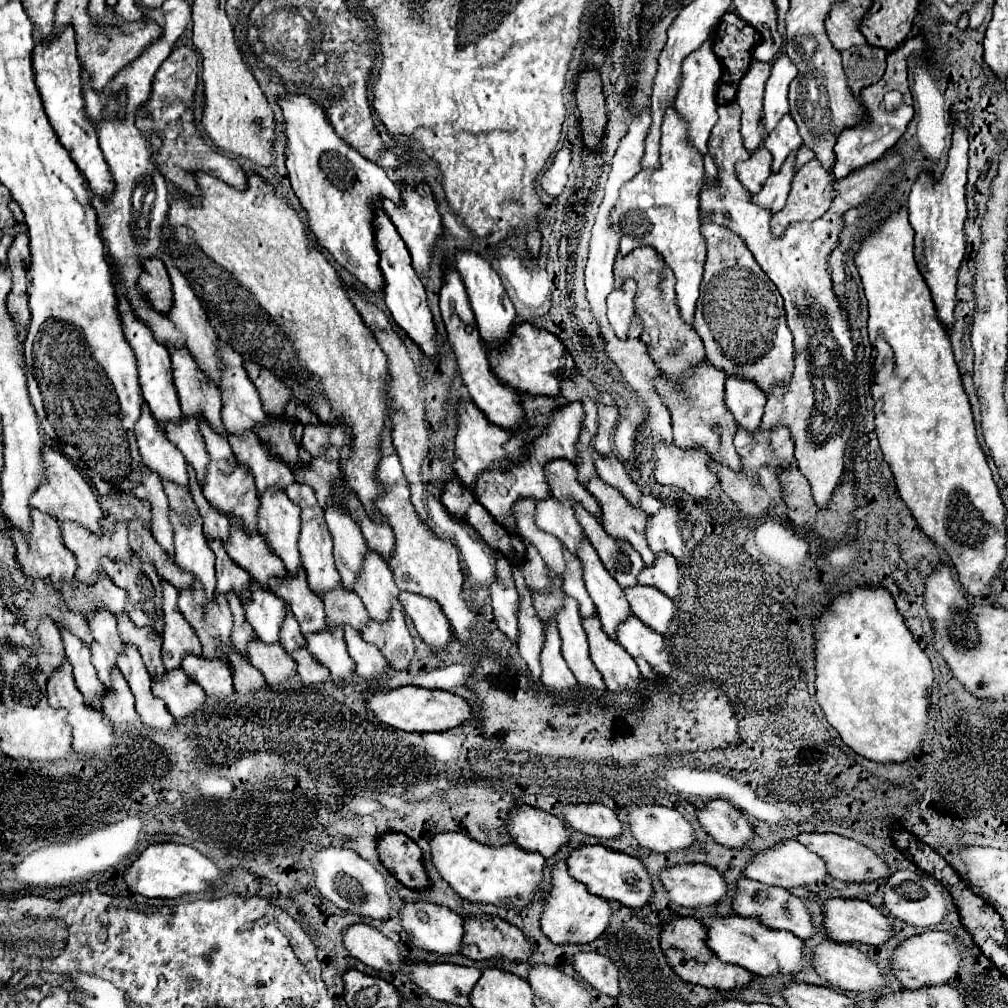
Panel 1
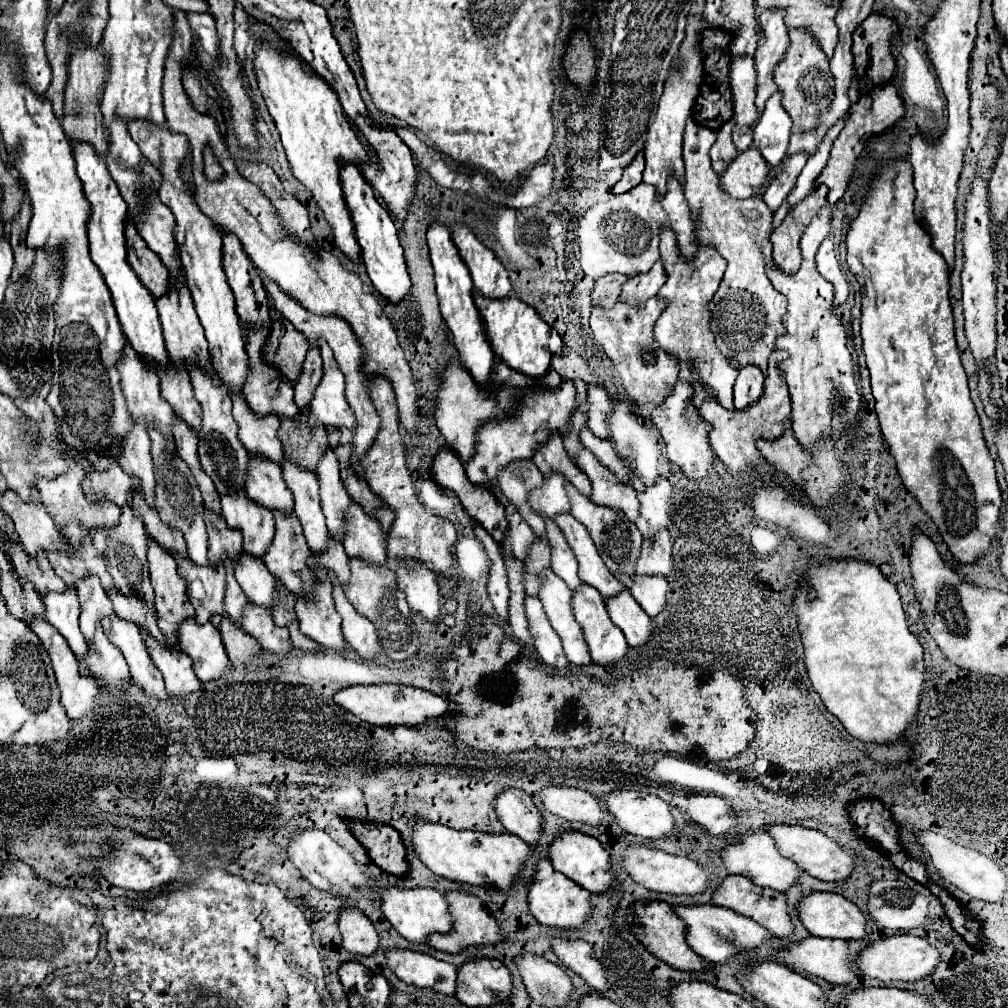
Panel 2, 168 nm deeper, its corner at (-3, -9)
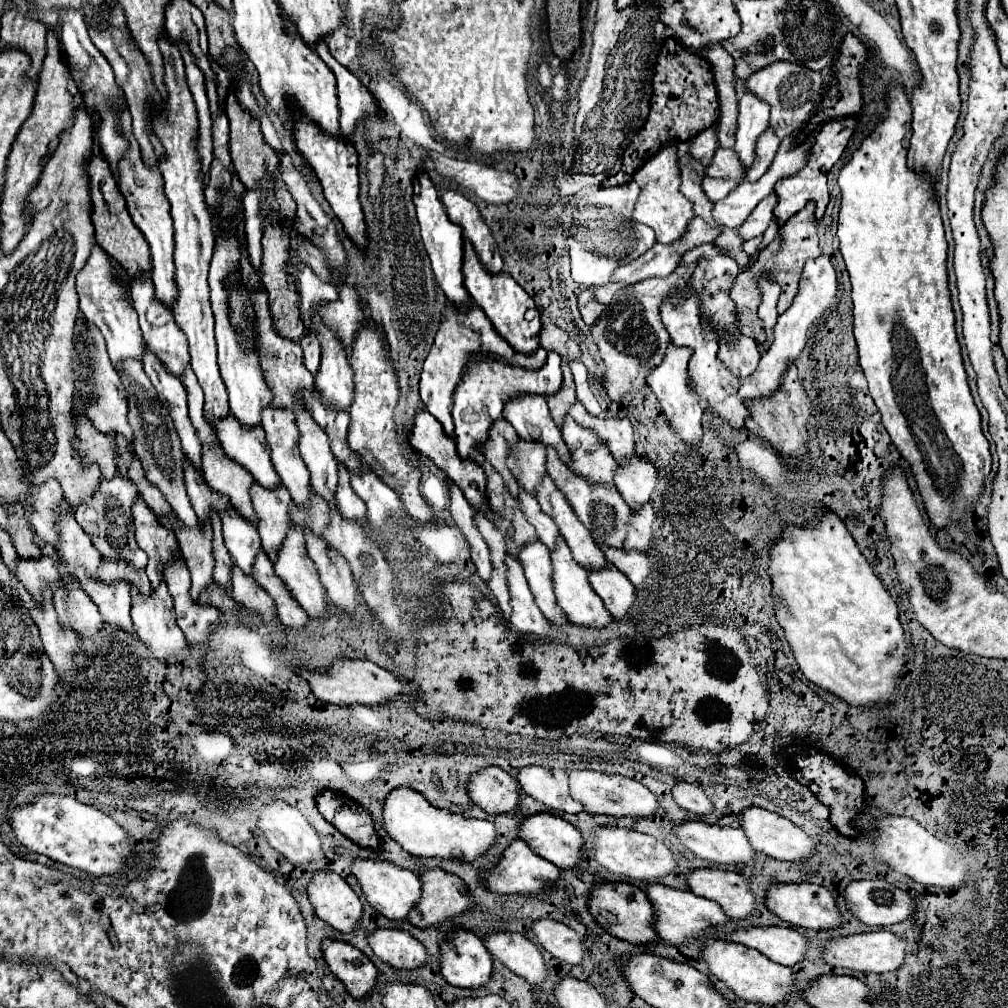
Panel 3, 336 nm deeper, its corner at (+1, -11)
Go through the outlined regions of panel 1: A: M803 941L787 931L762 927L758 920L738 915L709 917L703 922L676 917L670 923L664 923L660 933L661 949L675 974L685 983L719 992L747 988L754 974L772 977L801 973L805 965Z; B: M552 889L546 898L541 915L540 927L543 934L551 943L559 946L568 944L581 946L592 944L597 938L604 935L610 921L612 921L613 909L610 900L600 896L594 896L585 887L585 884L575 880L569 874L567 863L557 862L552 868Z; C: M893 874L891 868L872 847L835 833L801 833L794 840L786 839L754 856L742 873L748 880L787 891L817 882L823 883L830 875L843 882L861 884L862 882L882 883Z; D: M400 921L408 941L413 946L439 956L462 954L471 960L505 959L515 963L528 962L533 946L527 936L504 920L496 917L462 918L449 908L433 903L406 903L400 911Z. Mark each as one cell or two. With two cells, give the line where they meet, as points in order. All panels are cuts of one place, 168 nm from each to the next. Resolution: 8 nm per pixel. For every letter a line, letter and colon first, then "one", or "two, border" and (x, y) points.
A: two, border (703, 922), (707, 931), (707, 945), (723, 961), (741, 965), (752, 974)
B: one
C: two, border (795, 839), (810, 851), (816, 853), (824, 861), (826, 870), (830, 874)
D: two, border (464, 919), (463, 936), (462, 953)

